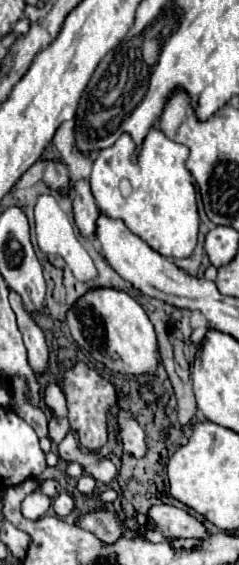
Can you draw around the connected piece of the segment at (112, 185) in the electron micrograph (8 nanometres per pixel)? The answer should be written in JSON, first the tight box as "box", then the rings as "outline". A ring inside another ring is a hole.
{"box":[90,128,198,258],"outline":[[[150,128],[136,162],[132,162],[134,150],[134,140],[124,132],[116,144],[98,152],[90,174],[98,208],[110,218],[120,218],[132,234],[148,242],[158,254],[166,258],[190,256],[198,236],[198,210],[192,174],[184,166],[188,148],[172,142],[160,128]]]}

